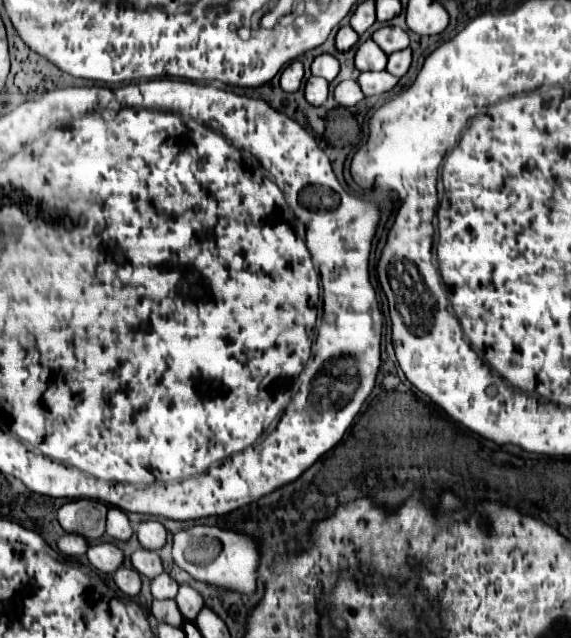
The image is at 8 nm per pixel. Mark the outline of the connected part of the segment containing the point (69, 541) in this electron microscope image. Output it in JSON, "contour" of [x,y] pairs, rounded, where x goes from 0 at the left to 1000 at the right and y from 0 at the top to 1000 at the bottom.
{"contour":[[[114,835],[103,848],[100,848],[100,857],[107,867],[121,870],[121,873],[135,873],[135,870],[145,870],[152,864],[152,848],[142,842],[142,839],[124,839],[124,835]]]}

